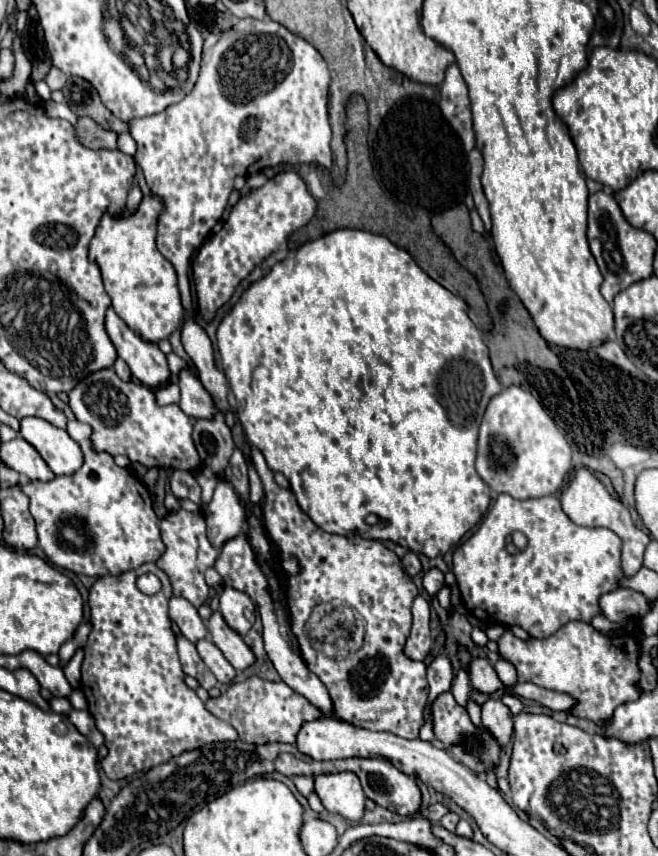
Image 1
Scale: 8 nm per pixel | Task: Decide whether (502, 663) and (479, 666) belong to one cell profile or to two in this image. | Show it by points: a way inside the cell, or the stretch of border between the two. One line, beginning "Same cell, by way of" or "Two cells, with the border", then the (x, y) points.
Two cells, with the border (494, 665), (500, 681), (509, 688)

